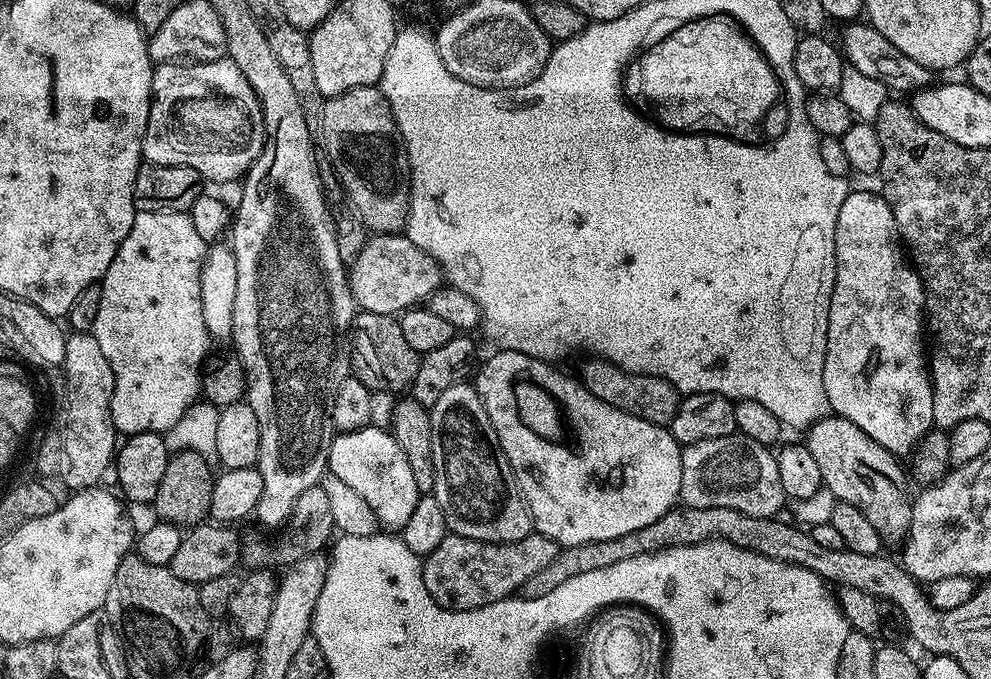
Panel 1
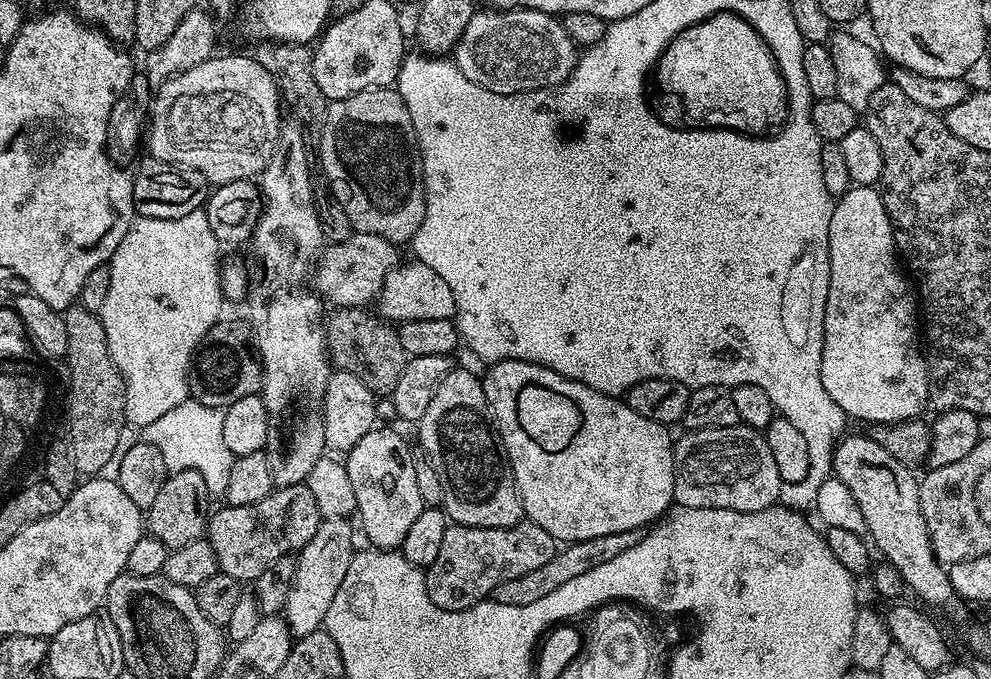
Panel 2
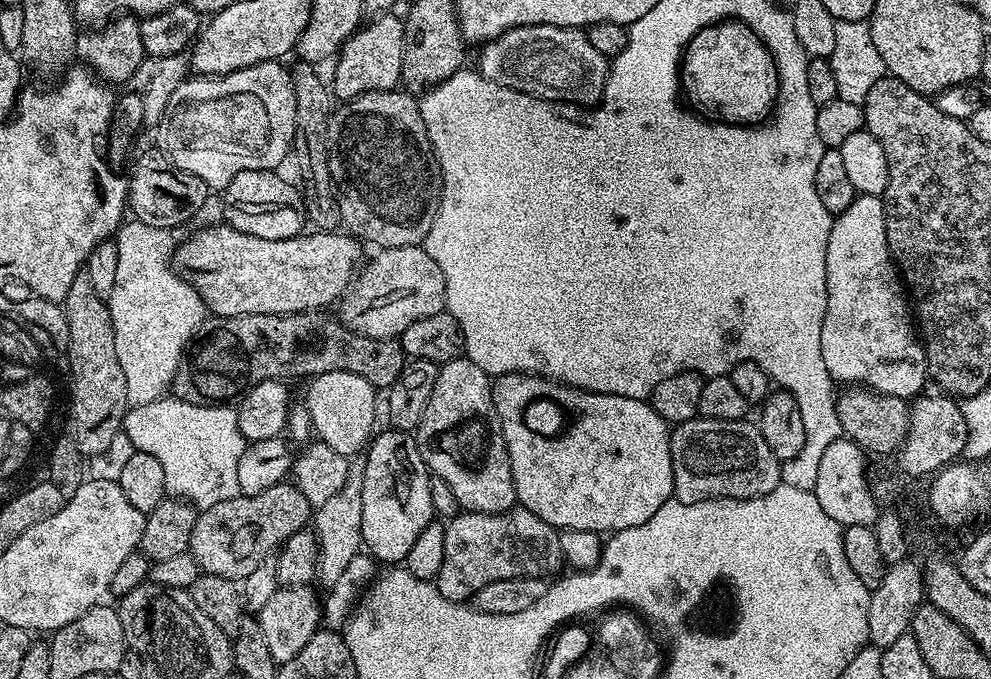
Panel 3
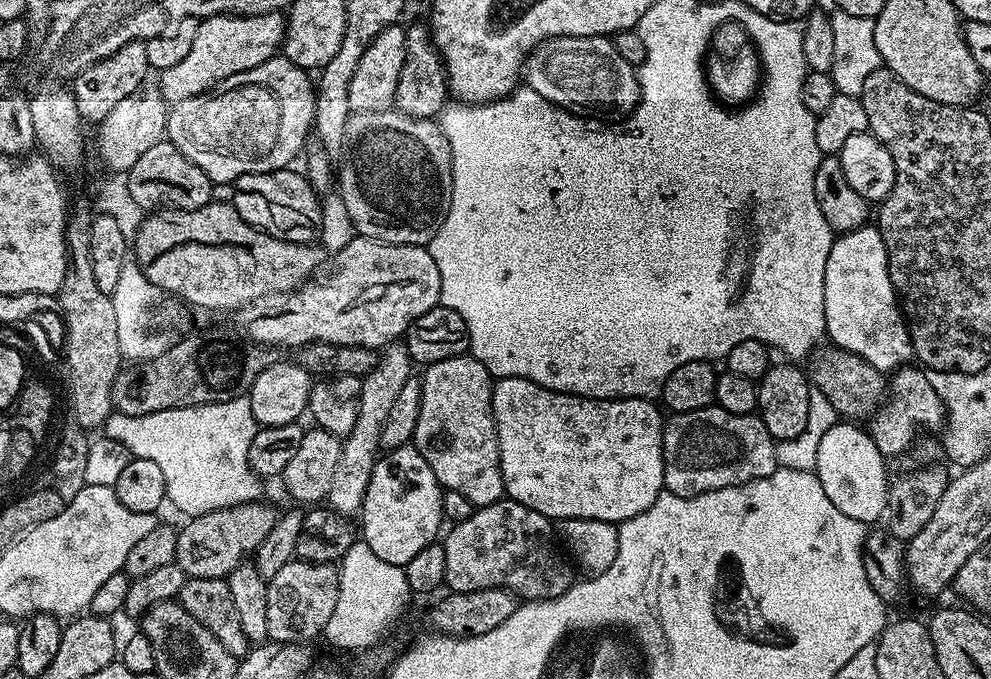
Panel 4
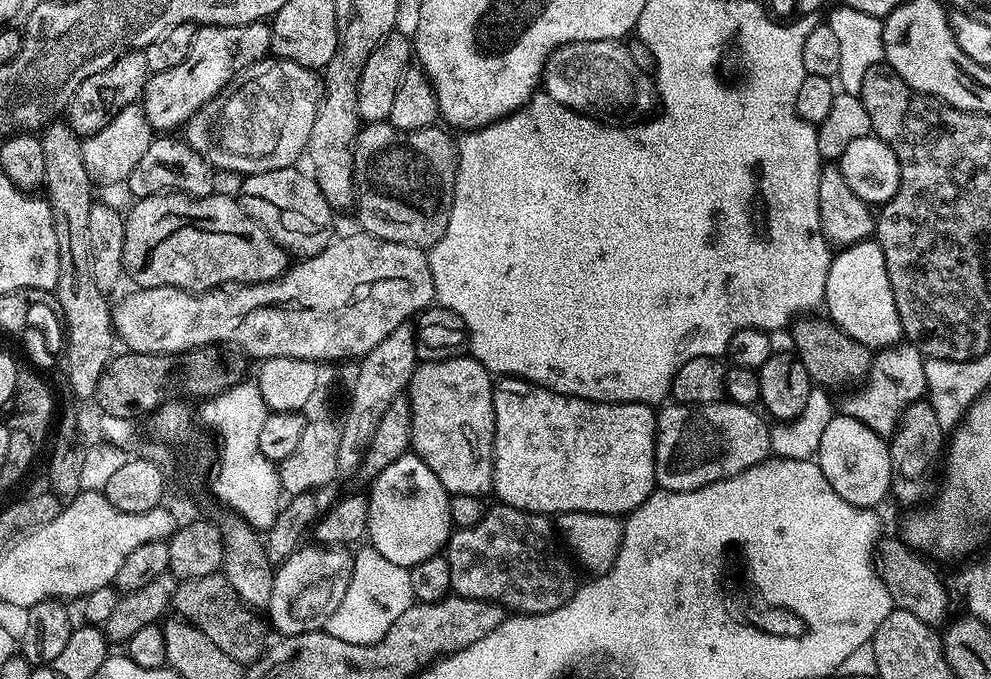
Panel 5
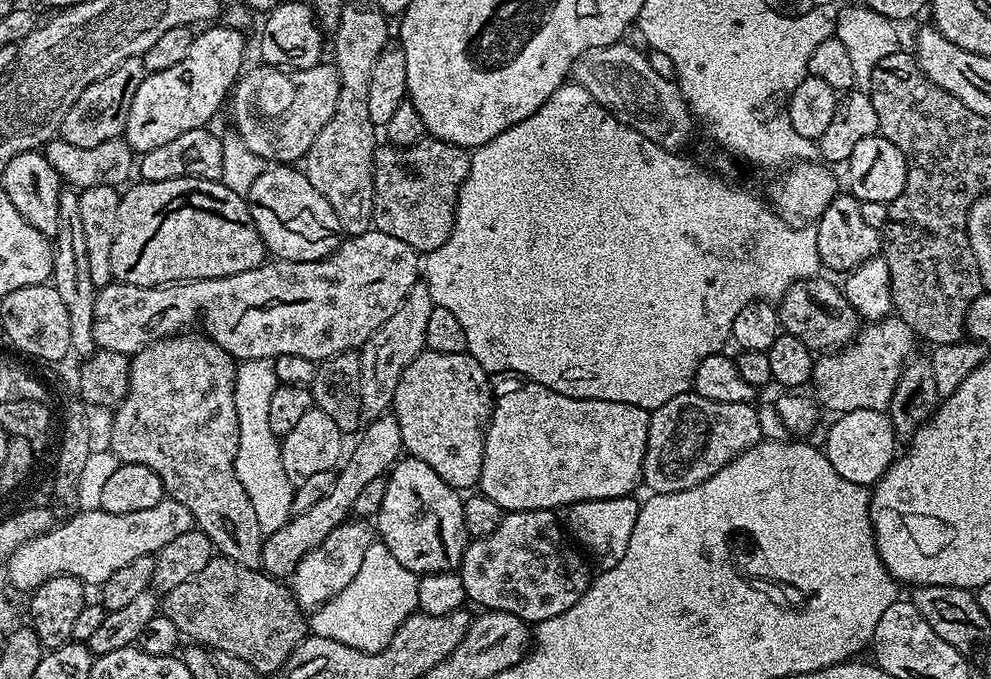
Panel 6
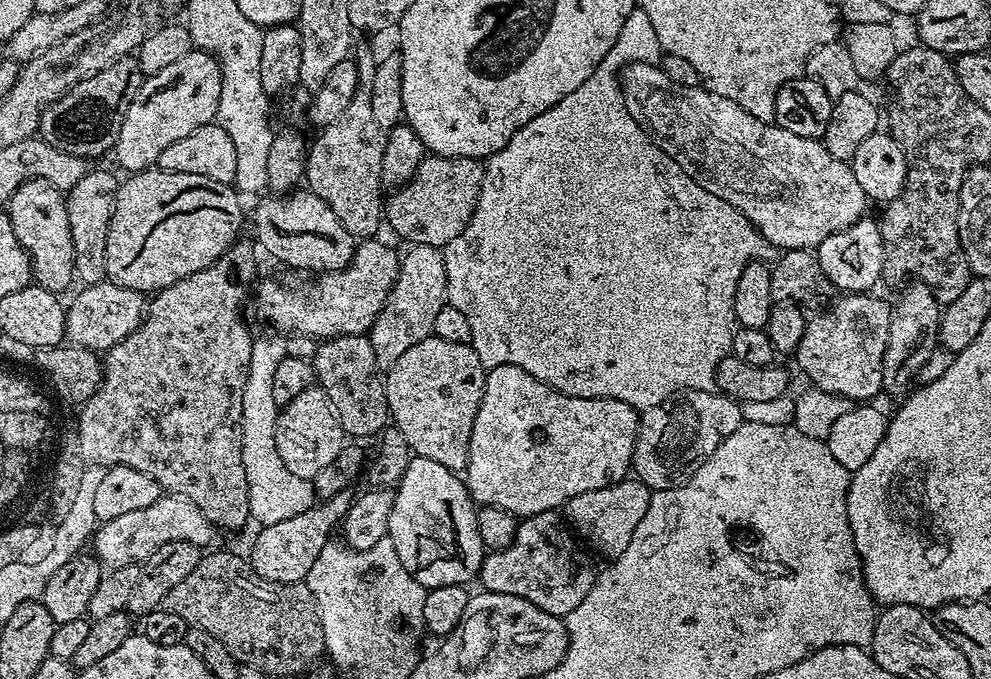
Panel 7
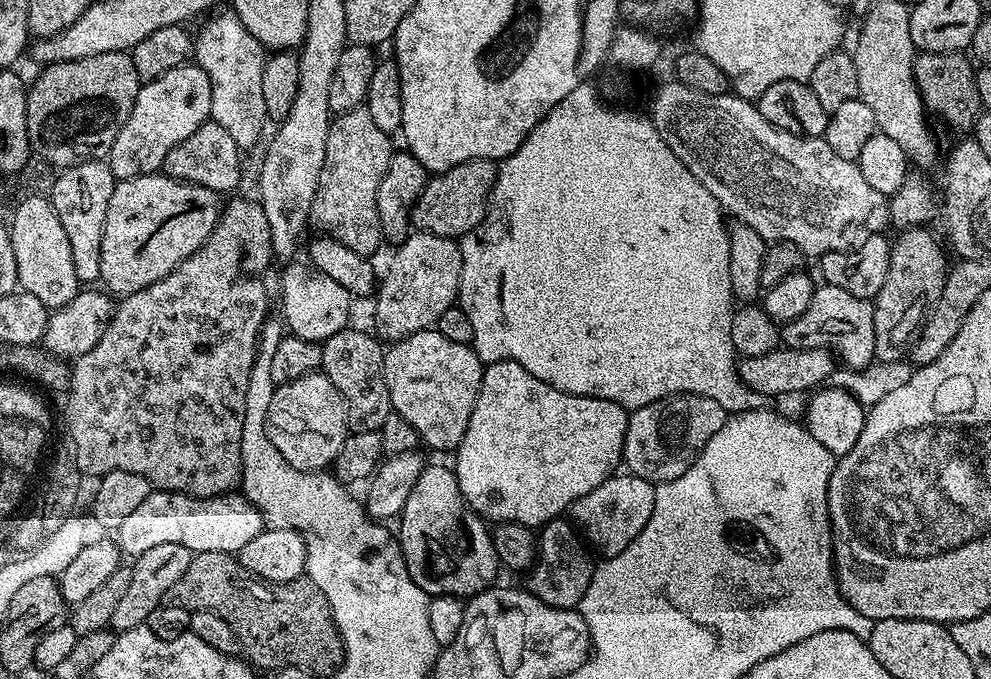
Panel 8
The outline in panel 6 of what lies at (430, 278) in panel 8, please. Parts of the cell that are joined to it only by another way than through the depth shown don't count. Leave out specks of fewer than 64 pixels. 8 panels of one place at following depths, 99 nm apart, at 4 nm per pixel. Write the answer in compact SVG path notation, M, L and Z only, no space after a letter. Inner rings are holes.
M423 282L416 283L410 294L398 310L377 332L369 343L363 345L360 352L360 411L365 417L383 416L392 407L394 390L398 390L398 378L402 370L414 362L420 353L425 351L426 325L430 323L430 310L434 307L428 286Z

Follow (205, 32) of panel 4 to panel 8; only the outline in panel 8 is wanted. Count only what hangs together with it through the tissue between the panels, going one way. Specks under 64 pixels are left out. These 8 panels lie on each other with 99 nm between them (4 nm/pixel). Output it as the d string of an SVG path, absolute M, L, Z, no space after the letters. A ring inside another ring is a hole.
M195 62L166 70L166 74L141 83L130 118L126 118L122 130L118 130L118 138L114 138L114 146L107 154L110 170L117 180L159 173L166 162L166 154L170 154L178 142L186 142L198 126L209 120L210 114L210 78Z

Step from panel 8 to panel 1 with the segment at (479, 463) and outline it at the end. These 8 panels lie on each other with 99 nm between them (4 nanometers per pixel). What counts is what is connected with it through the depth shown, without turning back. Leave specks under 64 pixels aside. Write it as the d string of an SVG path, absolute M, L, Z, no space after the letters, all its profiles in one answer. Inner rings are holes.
M493 351L493 356L480 368L480 373L474 379L476 393L482 398L482 406L486 406L488 421L498 434L498 442L510 462L512 472L516 476L516 485L528 506L532 516L532 526L546 538L550 538L560 548L582 546L582 542L602 542L606 538L622 538L622 534L630 534L630 530L642 530L642 526L650 526L650 522L658 522L662 514L677 507L682 486L682 446L672 437L671 431L665 425L654 422L642 422L642 418L634 418L634 414L626 414L606 402L602 398L594 398L590 390L584 388L579 379L559 372L547 360L530 358L517 352Z

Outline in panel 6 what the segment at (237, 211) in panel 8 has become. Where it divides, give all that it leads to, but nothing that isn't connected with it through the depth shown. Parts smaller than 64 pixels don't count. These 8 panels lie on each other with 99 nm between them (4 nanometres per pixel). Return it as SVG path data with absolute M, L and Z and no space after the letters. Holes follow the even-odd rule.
M177 334L175 336L166 336L164 339L151 344L149 348L143 348L141 352L135 353L131 357L128 365L128 392L124 396L124 401L116 405L112 416L112 429L108 432L107 447L117 457L121 464L141 464L150 466L158 478L162 478L162 486L165 493L171 499L182 502L186 510L190 510L192 523L199 531L210 538L213 549L219 555L230 558L247 568L260 568L260 559L262 558L262 546L264 545L264 536L262 535L262 525L258 522L258 514L254 514L254 502L250 502L250 494L238 482L236 473L236 455L238 454L238 442L240 441L240 423L238 422L238 410L234 406L234 386L236 385L237 361L232 359L231 354L222 350L213 340L209 340L203 334L197 336L188 336L189 334Z

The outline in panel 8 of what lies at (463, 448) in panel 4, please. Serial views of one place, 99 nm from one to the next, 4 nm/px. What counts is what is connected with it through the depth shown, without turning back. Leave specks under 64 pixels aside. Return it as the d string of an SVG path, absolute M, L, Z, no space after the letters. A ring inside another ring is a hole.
M427 328L395 341L384 354L384 377L393 413L406 418L406 422L414 426L424 448L437 448L440 452L451 453L460 447L470 426L470 414L474 414L474 402L478 398L484 369L485 365L481 364L478 354L471 346L462 342L450 342L450 338L437 332L435 328Z

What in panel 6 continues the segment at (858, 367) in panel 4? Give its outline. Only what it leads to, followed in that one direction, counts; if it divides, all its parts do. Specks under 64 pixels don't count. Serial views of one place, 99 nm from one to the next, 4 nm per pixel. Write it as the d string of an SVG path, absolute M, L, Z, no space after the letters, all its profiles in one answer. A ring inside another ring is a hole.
M817 274L808 280L795 280L778 301L781 329L816 354L843 348L856 339L858 331L856 311L844 296L841 285L831 284L822 277Z

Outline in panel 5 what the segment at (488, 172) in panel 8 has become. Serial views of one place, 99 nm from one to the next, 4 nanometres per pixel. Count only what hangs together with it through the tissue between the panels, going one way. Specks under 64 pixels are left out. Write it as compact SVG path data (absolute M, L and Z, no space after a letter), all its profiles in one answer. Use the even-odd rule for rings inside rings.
M387 122L361 127L352 153L363 231L386 242L425 250L435 246L446 234L454 202L458 144L451 135L440 126L413 132L399 132Z

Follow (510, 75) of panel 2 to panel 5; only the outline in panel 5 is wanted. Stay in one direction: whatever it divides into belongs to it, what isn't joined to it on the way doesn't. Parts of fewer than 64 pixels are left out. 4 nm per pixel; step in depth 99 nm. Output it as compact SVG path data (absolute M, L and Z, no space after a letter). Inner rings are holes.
M579 40L554 49L544 65L542 88L554 102L612 122L643 121L658 104L653 77L630 58L627 43L618 40Z

